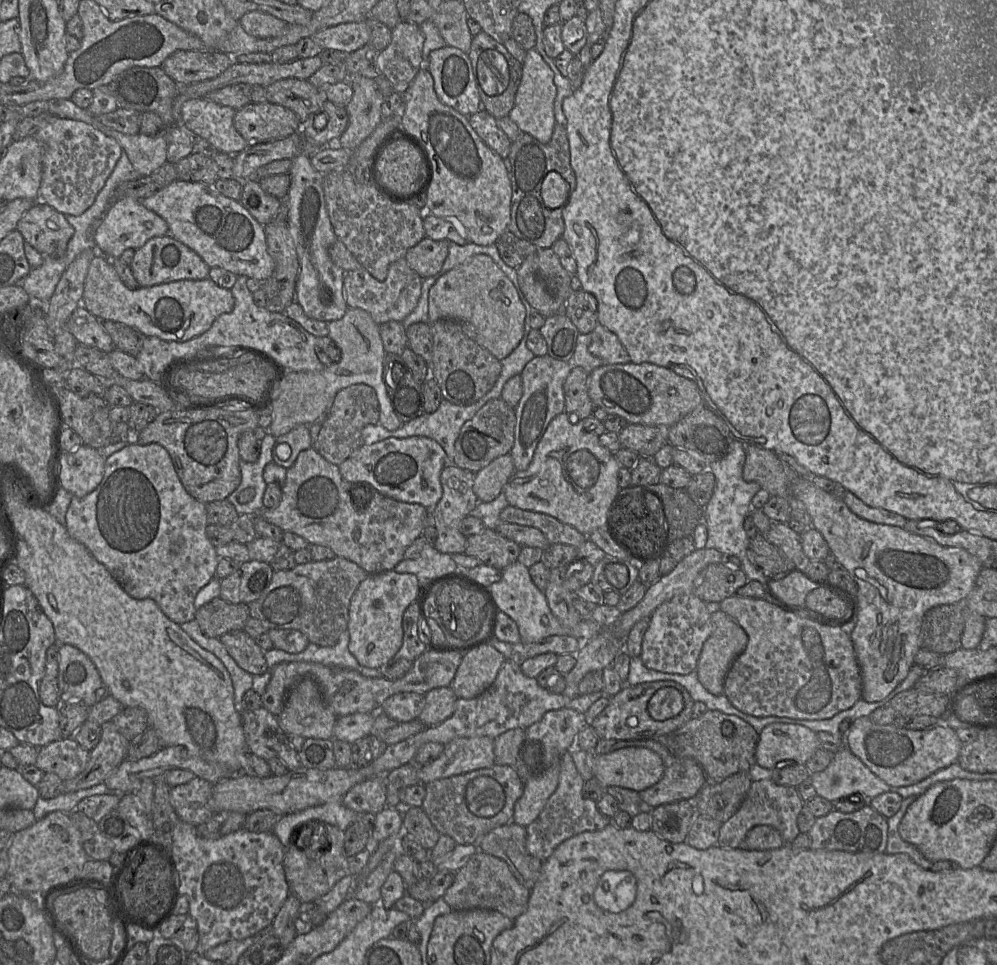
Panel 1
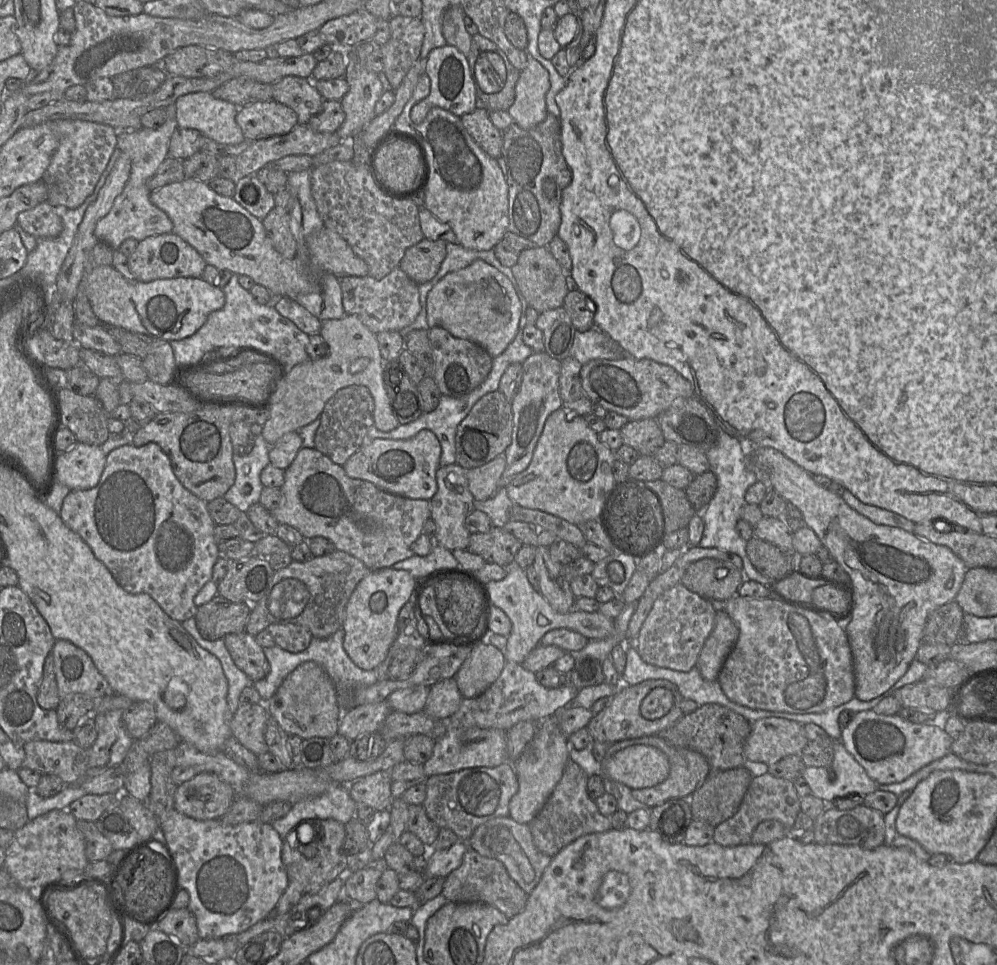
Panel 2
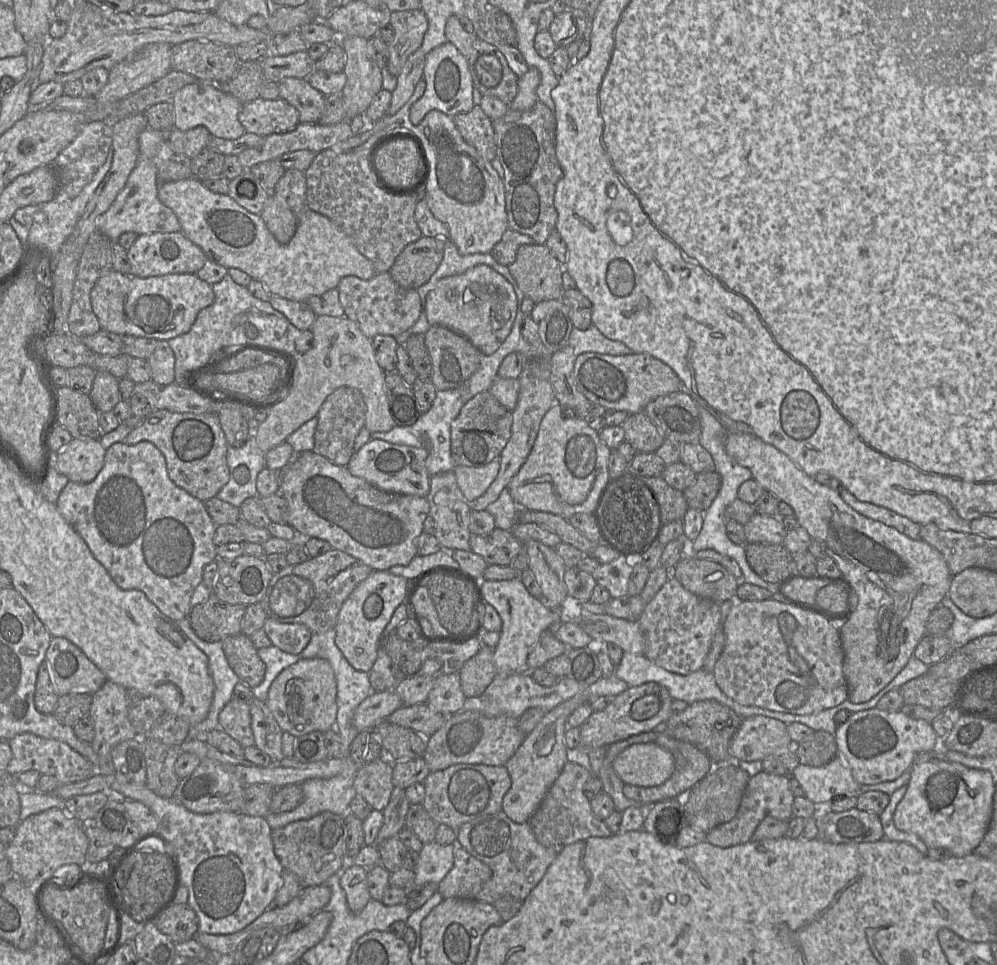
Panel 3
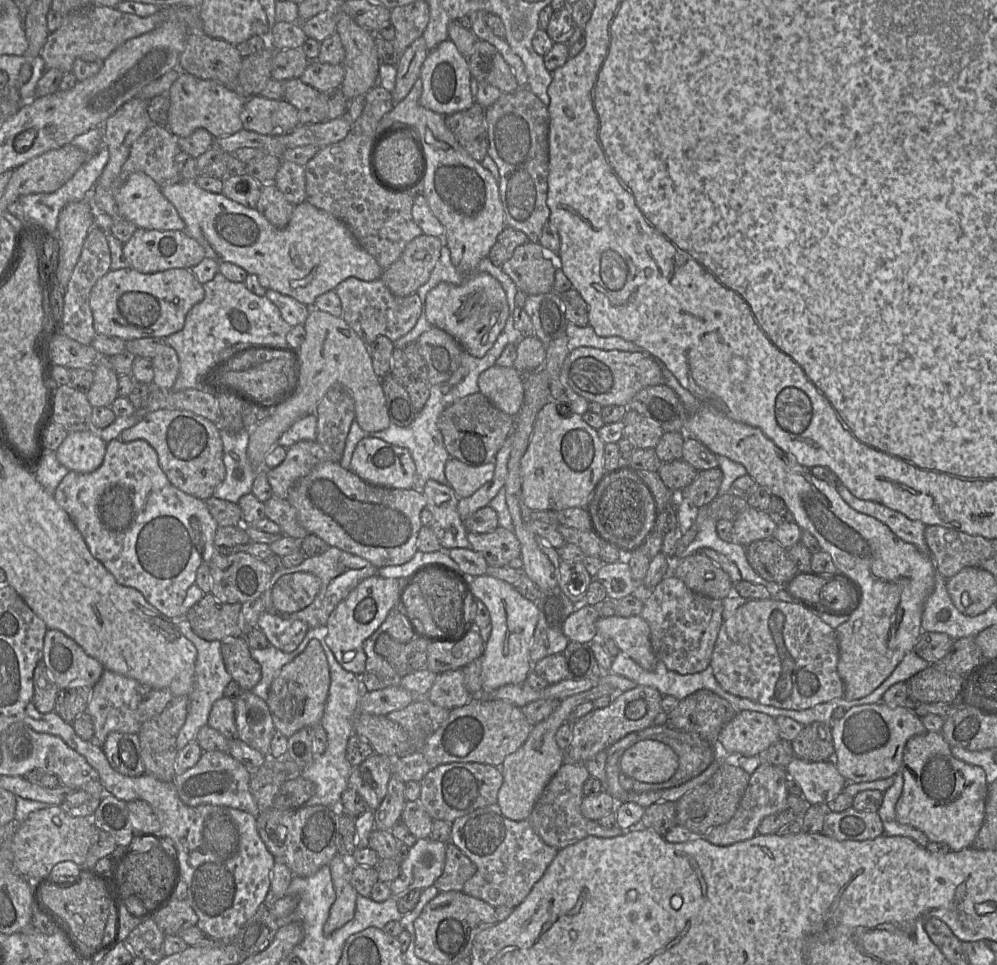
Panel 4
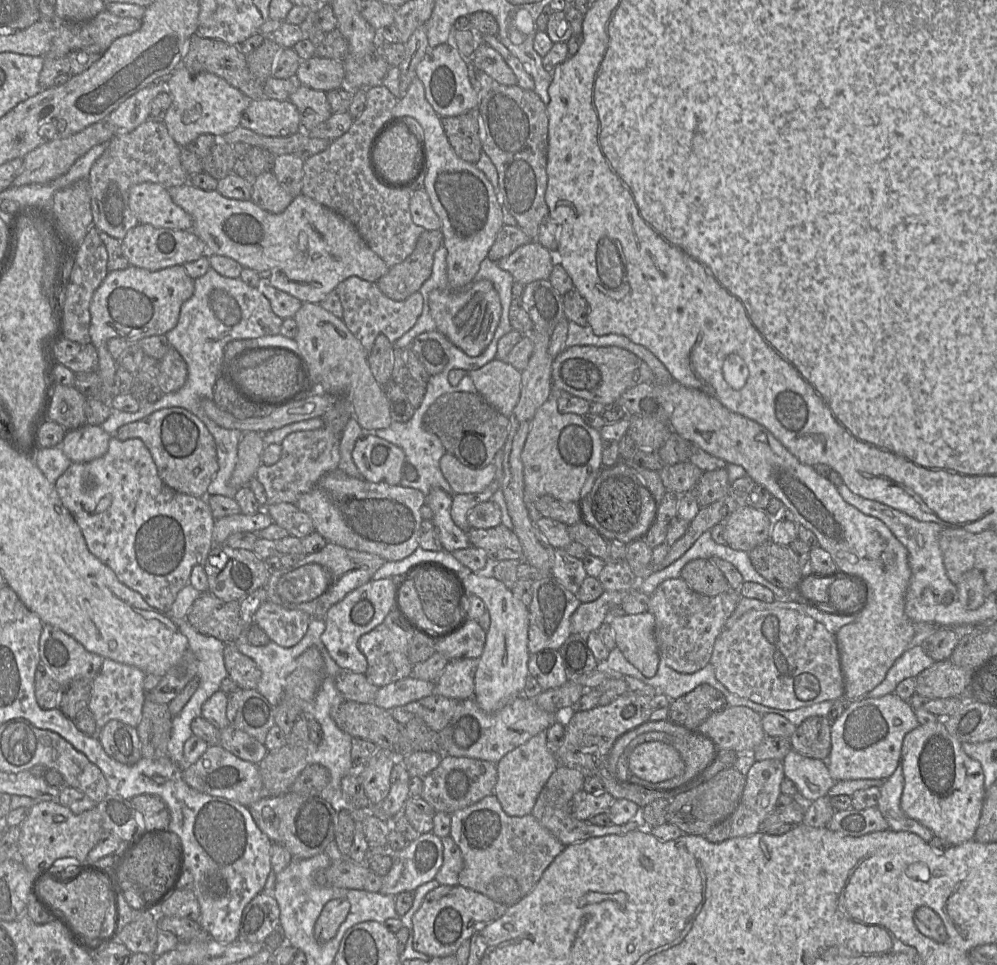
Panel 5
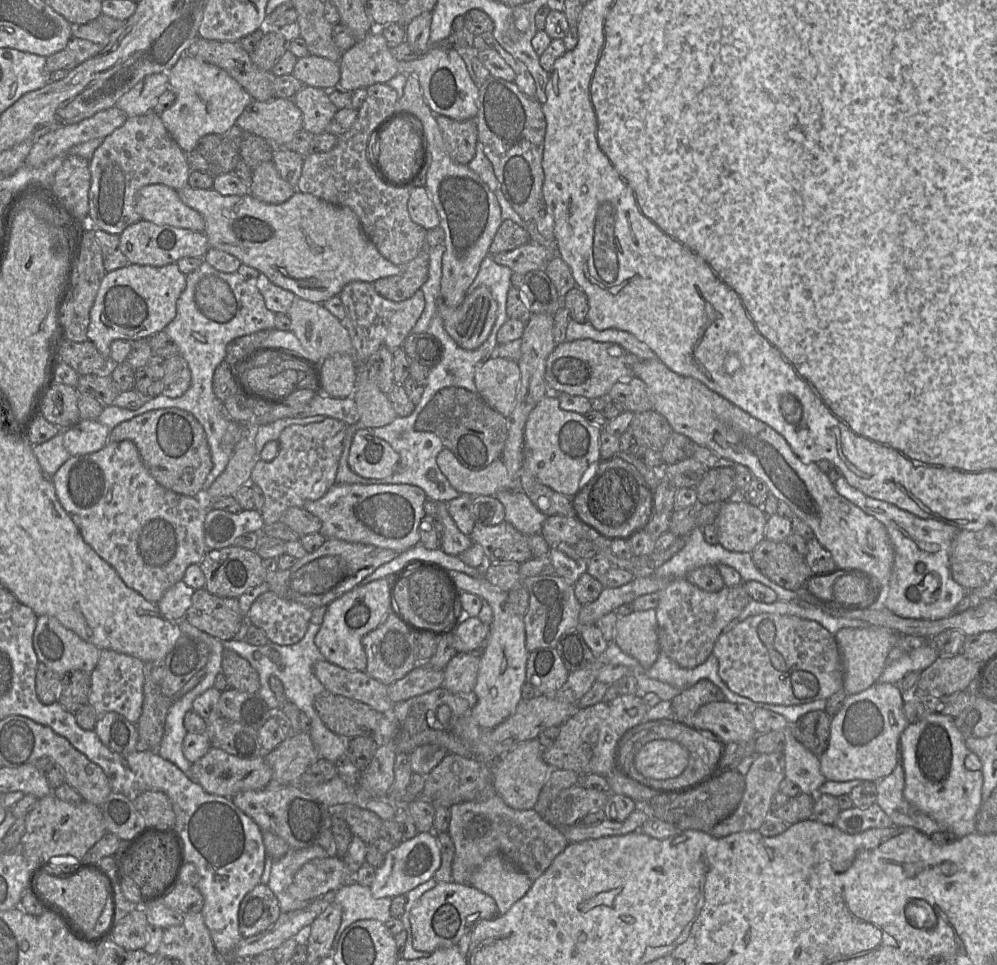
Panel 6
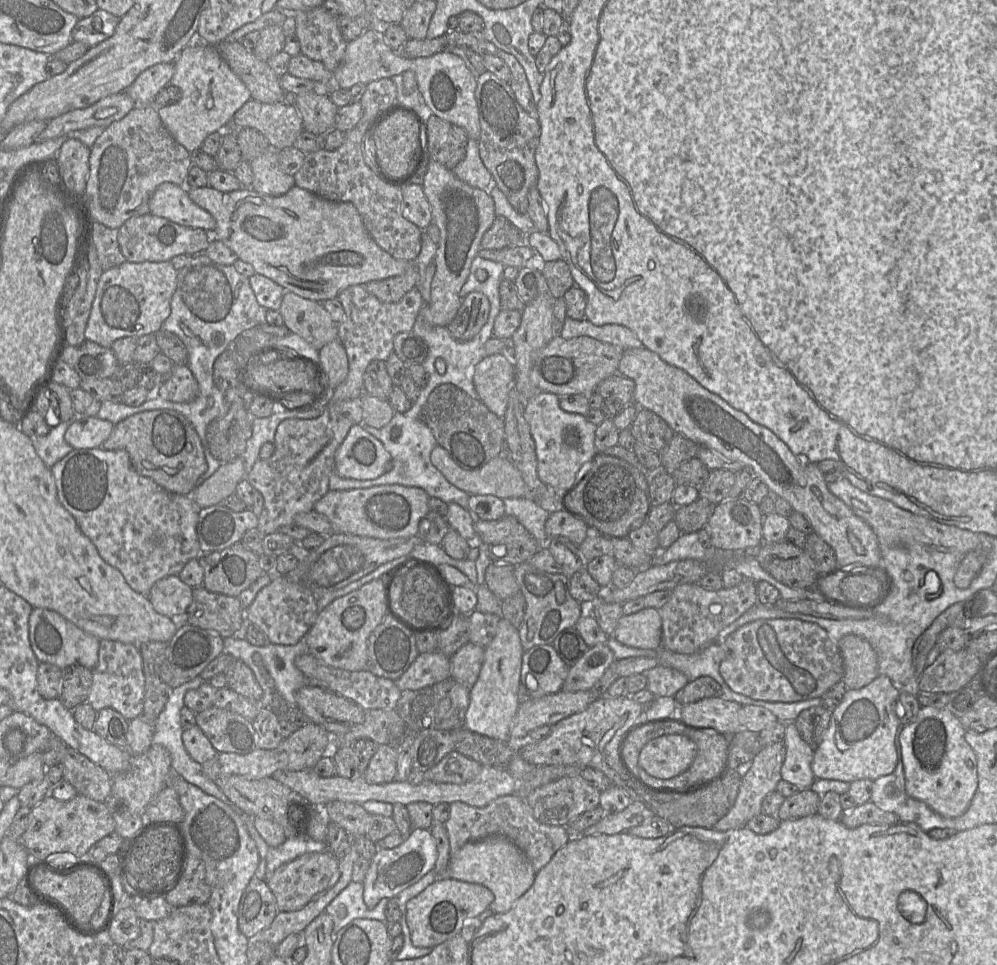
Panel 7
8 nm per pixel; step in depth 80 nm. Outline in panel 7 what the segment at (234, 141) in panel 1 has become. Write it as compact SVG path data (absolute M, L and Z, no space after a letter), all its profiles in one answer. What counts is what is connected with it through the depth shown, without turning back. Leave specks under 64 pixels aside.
M194 42L186 46L174 62L170 84L182 91L181 100L157 108L167 131L190 154L201 149L204 140L233 120L235 113L251 99L249 89L222 59L215 45Z

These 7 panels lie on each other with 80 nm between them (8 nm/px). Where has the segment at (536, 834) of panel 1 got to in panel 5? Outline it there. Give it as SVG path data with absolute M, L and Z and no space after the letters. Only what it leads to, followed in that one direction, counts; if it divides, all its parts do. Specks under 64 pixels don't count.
M559 765L542 788L531 814L564 846L581 842L591 837L626 834L638 828L643 828L643 823L638 817L622 825L611 824L609 826L594 825L588 821L574 818L570 813L570 801L577 792L583 789L586 775L587 773L582 770Z

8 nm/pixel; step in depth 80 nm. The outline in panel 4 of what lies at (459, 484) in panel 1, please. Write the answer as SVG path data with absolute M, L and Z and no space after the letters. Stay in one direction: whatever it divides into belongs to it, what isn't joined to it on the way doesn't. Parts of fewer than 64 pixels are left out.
M428 480L424 487L424 496L426 498L426 508L431 512L432 530L435 533L443 549L469 548L467 539L467 529L464 521L460 518L457 510L459 498L449 485L443 485L435 480Z

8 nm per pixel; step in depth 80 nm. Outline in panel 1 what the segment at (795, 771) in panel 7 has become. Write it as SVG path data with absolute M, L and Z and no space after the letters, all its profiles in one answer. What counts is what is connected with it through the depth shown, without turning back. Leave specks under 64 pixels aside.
M848 748L834 754L826 769L811 773L816 793L831 802L848 799L854 794L872 798L893 792L892 787L873 774Z

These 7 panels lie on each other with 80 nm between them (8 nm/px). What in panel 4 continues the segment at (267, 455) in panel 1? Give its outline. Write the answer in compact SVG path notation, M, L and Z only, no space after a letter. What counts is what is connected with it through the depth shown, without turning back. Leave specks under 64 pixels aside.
M245 428L236 433L220 430L220 437L223 443L226 474L212 496L238 503L243 495L252 492L256 476L256 470L247 456L249 431Z

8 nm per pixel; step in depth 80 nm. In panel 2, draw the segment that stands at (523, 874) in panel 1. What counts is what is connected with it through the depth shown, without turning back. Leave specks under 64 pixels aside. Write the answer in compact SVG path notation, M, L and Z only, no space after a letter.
M510 816L493 818L480 825L468 840L468 847L484 857L500 861L510 878L527 895L537 886L552 858L537 849L528 824L519 824Z

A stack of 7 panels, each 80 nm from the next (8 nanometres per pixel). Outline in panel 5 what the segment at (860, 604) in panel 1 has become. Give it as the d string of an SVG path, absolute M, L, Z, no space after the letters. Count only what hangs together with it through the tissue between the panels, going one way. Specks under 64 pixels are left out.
M675 380L655 384L661 389L668 424L673 432L726 463L742 466L756 484L765 487L792 512L797 525L802 525L815 534L819 546L830 554L837 569L855 575L865 584L867 598L864 605L853 614L855 621L844 625L835 633L844 678L844 696L850 700L864 699L864 694L879 685L894 662L916 642L915 626L905 614L905 598L911 578L907 549L882 521L847 503L832 482L819 475L813 466L802 464L763 425L729 410L705 392L686 387Z

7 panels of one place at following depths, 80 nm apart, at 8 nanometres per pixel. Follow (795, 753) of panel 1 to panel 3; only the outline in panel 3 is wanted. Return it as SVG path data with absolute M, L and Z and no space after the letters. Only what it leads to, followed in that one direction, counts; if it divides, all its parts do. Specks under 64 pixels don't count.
M763 715L744 718L731 739L729 756L734 762L762 761L778 750L792 748L787 724Z

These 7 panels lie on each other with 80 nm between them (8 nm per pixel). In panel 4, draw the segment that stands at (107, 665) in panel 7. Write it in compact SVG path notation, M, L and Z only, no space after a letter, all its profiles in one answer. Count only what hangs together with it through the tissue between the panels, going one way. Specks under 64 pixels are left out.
M104 669L99 681L91 687L91 697L86 711L94 724L94 736L91 741L102 748L107 736L112 732L138 734L142 724L137 720L140 700L138 682L135 679Z

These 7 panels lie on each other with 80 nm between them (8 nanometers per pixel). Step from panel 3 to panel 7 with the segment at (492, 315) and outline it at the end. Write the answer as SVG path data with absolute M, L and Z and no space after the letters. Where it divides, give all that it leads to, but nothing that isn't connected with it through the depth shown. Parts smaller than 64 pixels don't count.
M471 292L463 298L456 316L447 329L456 340L469 341L487 323L489 312L488 298L481 292Z

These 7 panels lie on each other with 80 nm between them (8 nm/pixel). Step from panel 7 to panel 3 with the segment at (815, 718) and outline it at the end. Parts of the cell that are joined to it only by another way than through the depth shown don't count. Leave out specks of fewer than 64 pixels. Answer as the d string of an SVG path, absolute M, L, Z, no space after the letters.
M816 730L802 741L794 744L799 762L809 766L824 766L838 755L833 734Z

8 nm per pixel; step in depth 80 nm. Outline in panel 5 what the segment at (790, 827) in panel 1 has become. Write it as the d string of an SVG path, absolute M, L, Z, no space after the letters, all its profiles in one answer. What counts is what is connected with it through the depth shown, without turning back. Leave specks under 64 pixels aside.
M766 759L754 762L746 774L746 785L741 800L735 811L723 822L706 833L705 838L712 843L748 836L762 829L765 818L777 807L777 800L781 794L781 783L785 778L782 760Z

